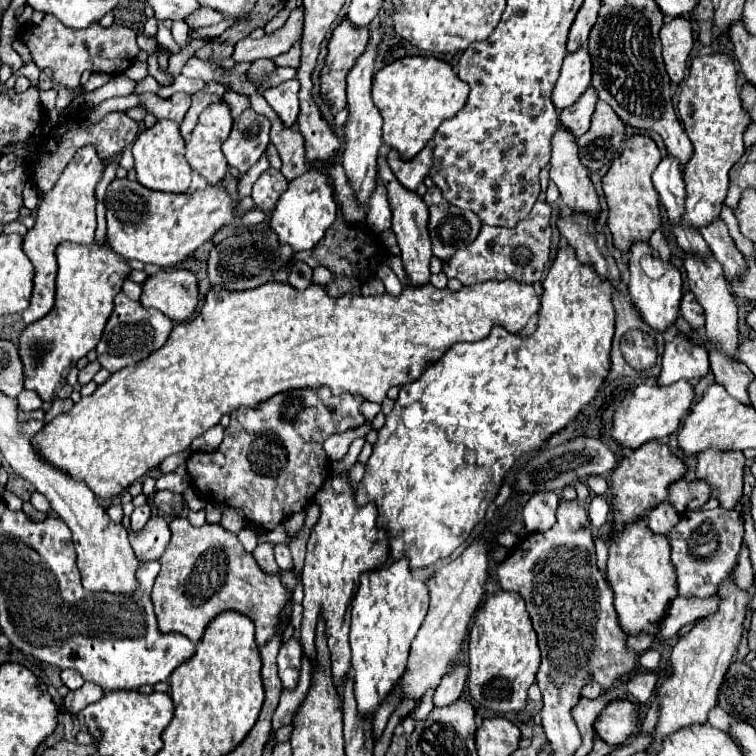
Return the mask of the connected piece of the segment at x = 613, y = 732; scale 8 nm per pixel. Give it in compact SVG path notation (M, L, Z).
M626 698L612 700L598 716L596 720L596 732L598 736L612 746L624 744L628 736L632 736L638 730L638 706Z

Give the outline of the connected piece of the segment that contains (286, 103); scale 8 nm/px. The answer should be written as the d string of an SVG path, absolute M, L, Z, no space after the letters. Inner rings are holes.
M292 78L264 92L266 102L274 108L274 112L282 118L286 126L296 124L296 116L300 112L298 110L298 90L300 90L300 82Z

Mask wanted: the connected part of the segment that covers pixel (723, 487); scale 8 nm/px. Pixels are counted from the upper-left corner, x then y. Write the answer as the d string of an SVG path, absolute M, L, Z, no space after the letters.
M708 448L698 454L696 476L710 484L712 498L718 498L722 508L736 508L742 498L744 462L740 450Z

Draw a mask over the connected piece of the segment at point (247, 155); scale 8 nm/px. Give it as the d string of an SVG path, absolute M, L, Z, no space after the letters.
M252 108L244 110L240 118L236 118L228 140L222 146L228 164L240 170L240 174L248 172L248 168L258 162L270 144L268 132L270 122L264 116L256 114Z

